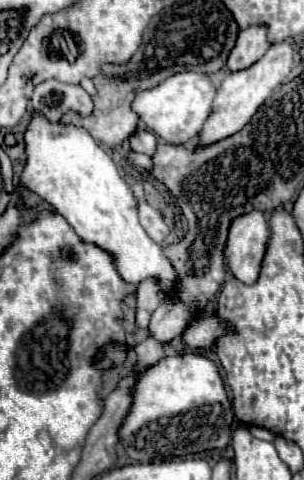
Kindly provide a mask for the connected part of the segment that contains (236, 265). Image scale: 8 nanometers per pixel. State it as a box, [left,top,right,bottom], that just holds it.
[226,211,270,285]

